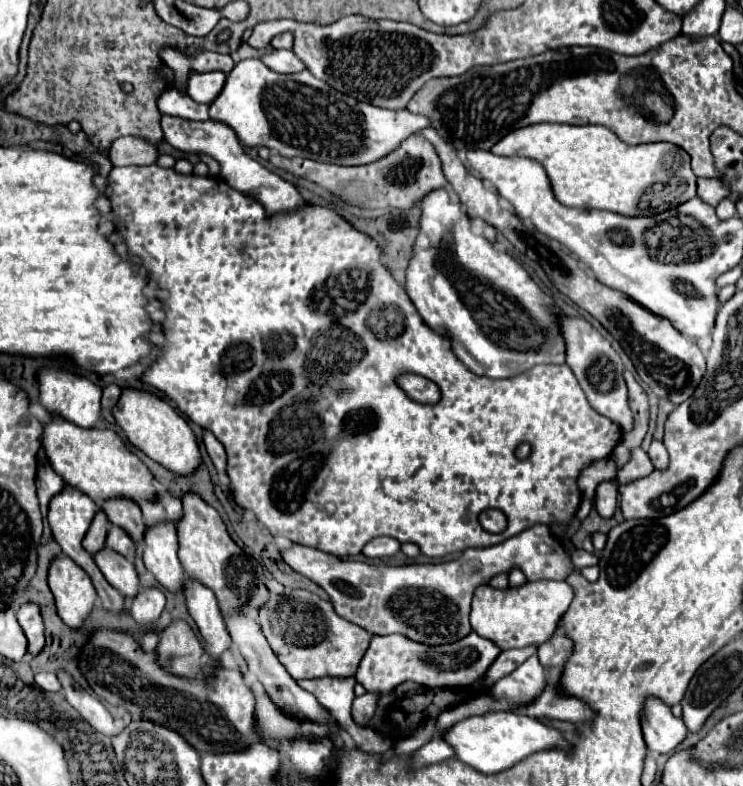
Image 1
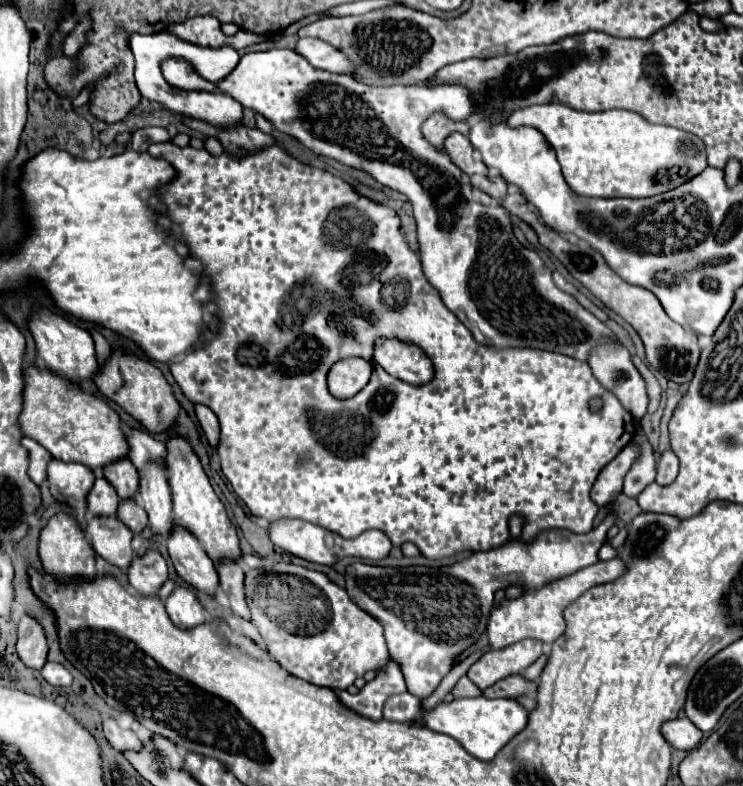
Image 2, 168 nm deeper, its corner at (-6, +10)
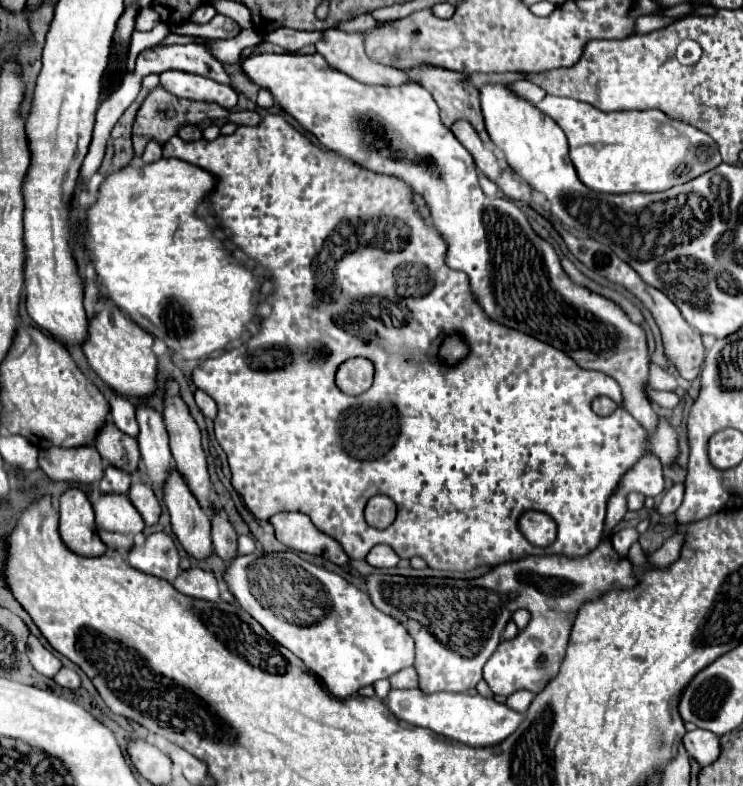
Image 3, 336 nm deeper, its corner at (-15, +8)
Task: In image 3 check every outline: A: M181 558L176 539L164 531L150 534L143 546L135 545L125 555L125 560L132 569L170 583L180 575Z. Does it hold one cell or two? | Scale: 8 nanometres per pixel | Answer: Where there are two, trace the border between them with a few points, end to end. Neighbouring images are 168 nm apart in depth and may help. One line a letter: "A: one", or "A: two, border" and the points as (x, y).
A: one

